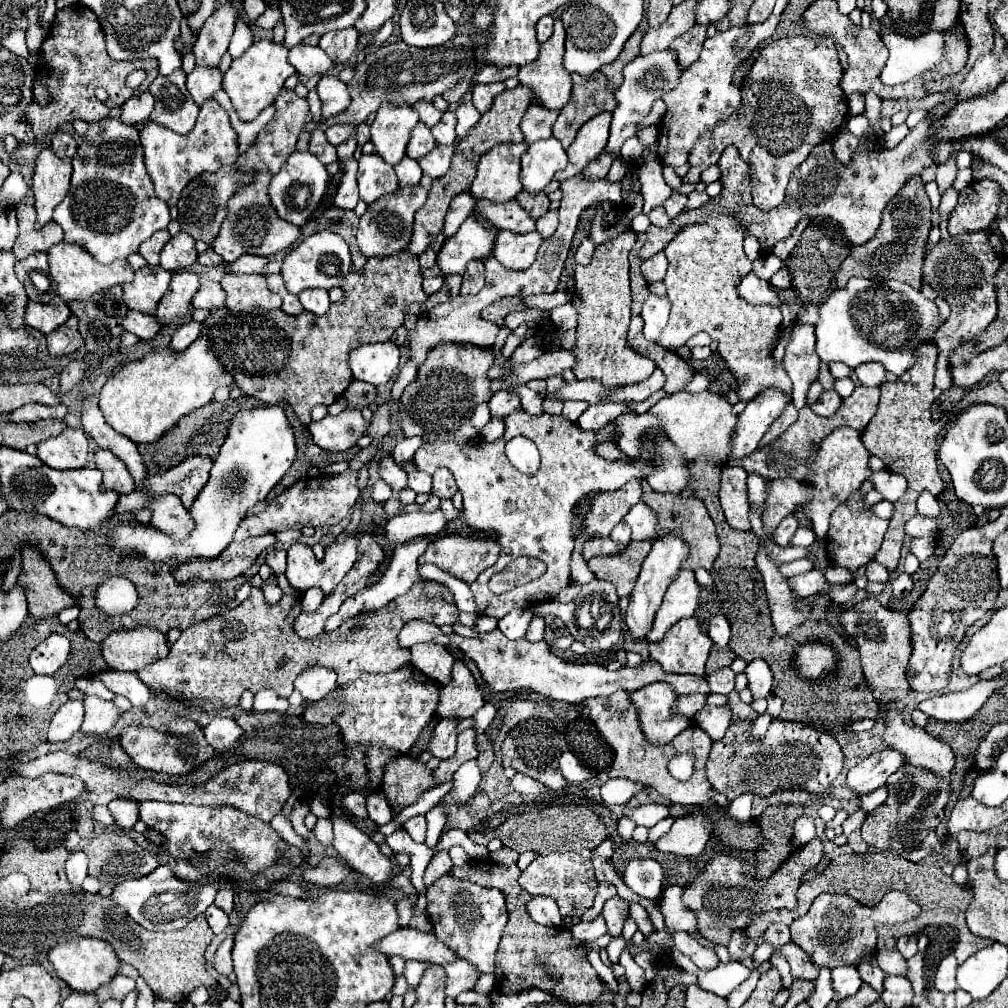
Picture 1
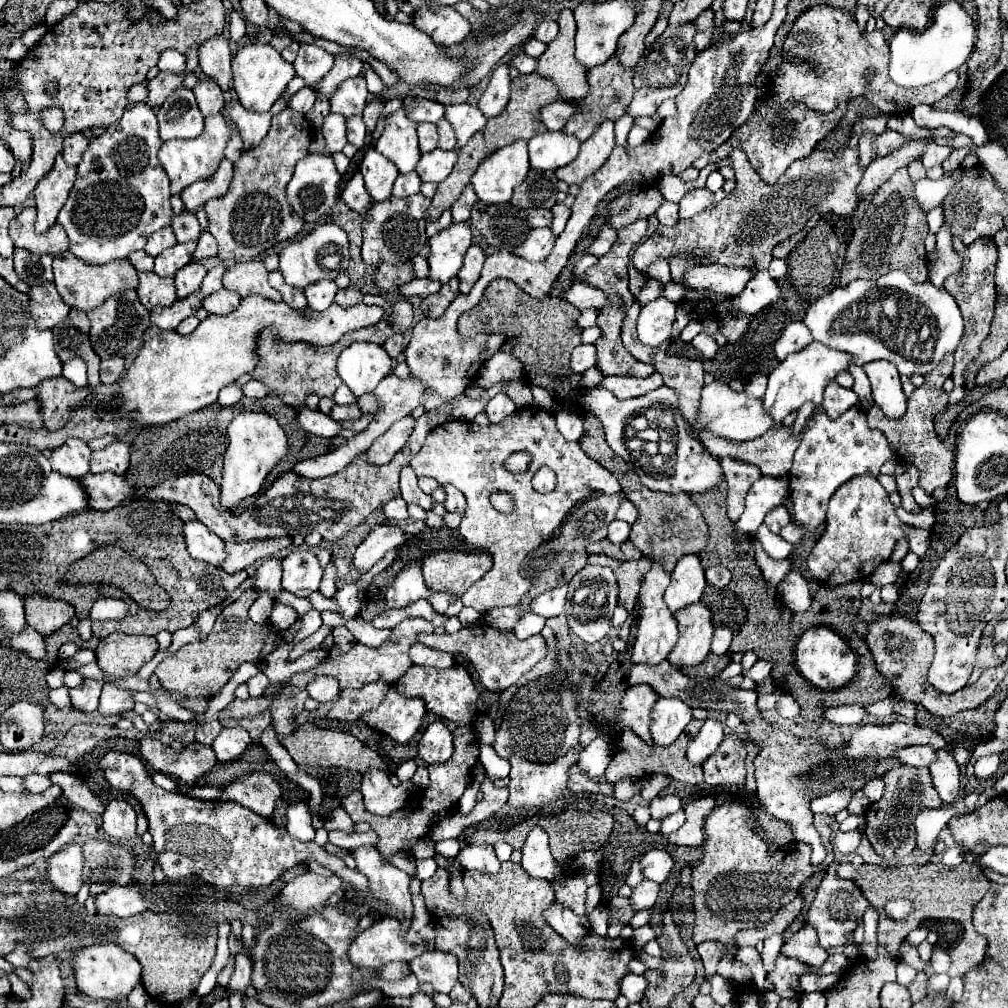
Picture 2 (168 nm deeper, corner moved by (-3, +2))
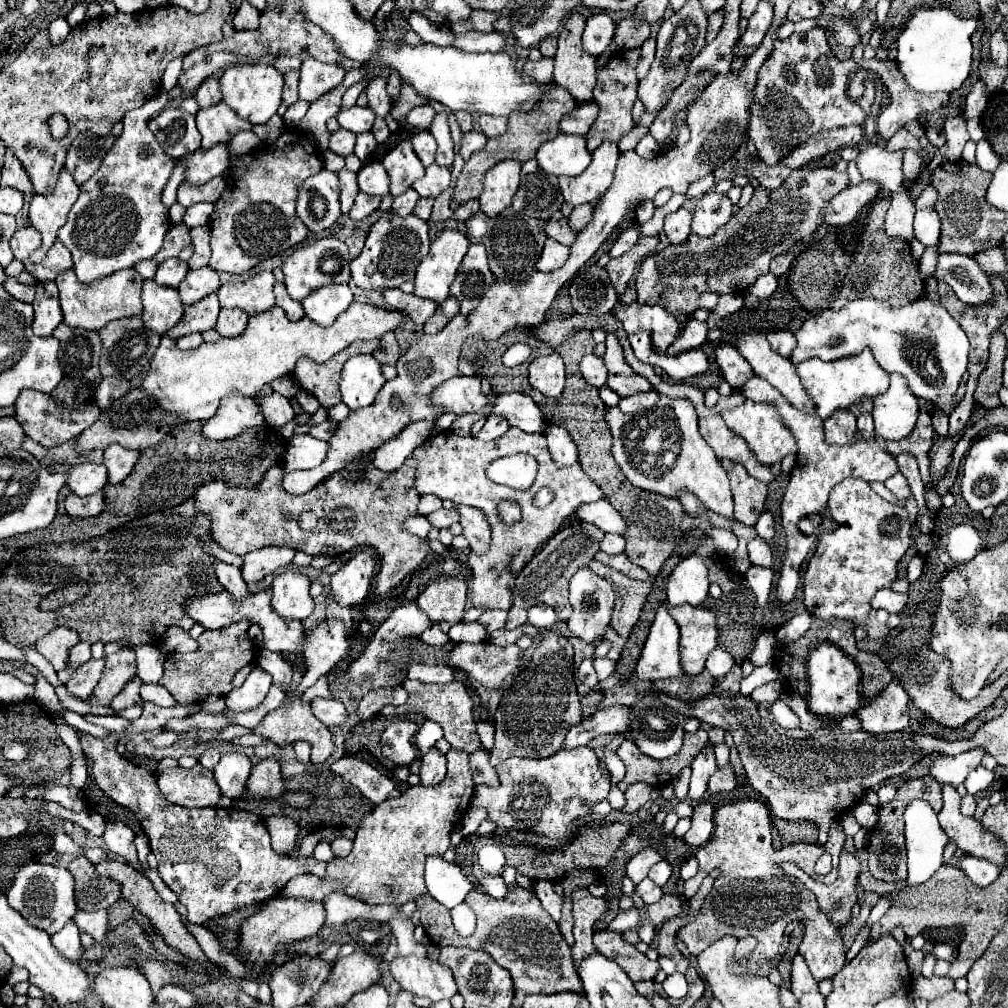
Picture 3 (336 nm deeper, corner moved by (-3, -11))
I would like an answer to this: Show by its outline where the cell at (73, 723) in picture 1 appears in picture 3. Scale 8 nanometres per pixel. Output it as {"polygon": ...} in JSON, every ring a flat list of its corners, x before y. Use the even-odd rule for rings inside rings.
{"polygon":[[90,659,88,663,84,663,72,677,70,681,66,683,66,691,68,695,80,699,80,701,88,701,92,699,92,693,98,685,98,679,102,675,102,669,104,669,104,659,96,661,96,659]]}

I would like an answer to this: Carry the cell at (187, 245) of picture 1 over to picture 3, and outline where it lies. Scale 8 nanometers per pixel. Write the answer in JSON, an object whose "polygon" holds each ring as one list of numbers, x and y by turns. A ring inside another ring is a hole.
{"polygon":[[168,259,164,263,158,265,158,271,156,271,156,277,154,281,164,285,164,287,178,287,180,281,186,277,186,273,190,271,188,263,186,261,180,261,180,259]]}

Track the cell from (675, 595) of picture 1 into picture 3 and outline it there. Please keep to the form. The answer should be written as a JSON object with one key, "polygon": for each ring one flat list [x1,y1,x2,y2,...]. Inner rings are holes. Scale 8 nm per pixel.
{"polygon":[[690,555,668,577,666,593,668,593,668,605,680,607,680,605,692,605,698,607,708,597,708,569,704,565,704,559,700,555]]}

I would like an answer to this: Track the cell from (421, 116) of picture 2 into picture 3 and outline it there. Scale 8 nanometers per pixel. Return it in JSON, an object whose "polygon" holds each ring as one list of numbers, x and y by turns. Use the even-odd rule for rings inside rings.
{"polygon":[[422,105,422,107,414,107,414,109,406,115,406,121,408,121,414,129,430,129,434,115,436,115,436,113,434,113,432,105]]}

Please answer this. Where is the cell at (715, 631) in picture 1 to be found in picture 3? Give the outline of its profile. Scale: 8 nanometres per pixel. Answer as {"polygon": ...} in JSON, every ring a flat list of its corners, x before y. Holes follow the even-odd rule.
{"polygon":[[716,647,716,649,708,655,708,661,706,661,706,669,708,669,716,679,724,677,724,675,732,669,732,665,734,665,732,655,728,655,726,651,722,651,720,647]]}

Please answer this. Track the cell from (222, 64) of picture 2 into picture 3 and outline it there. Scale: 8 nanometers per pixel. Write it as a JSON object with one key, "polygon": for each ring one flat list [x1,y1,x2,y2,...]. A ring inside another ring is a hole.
{"polygon":[[208,77,198,89,196,89,196,101,200,105,200,109,204,107,212,107,216,103,222,101,222,91,220,91,220,81,216,77]]}

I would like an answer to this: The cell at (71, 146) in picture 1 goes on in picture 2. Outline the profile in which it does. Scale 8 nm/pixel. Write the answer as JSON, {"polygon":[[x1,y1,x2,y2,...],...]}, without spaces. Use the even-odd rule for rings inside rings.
{"polygon":[[76,132,72,136,68,136,64,140,64,150,62,150,62,156,64,160,70,164,70,166,78,166,80,160,82,160,82,154,84,154,84,148,88,148,90,140,86,134,82,132]]}

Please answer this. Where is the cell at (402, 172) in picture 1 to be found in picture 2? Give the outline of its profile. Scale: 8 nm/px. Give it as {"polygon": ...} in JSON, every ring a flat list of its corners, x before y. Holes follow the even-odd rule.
{"polygon":[[410,172,410,174,400,174,394,182,394,188,392,188,392,196,396,198,408,198,412,194,416,194,420,190,420,176,416,172]]}

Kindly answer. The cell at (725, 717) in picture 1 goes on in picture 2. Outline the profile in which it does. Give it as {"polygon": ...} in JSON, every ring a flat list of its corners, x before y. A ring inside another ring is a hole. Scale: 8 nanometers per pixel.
{"polygon":[[708,718,700,728,700,732,696,734,696,738,688,744,688,750,686,750,688,762,702,764,712,752,716,752,722,738,724,738,724,724,716,718]]}

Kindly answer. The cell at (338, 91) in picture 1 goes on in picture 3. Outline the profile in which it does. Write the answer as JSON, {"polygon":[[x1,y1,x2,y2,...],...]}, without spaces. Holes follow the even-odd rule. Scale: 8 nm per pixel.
{"polygon":[[354,105,350,109,342,109,336,119,342,129,348,129,352,133,366,133,372,129,375,115,368,106]]}

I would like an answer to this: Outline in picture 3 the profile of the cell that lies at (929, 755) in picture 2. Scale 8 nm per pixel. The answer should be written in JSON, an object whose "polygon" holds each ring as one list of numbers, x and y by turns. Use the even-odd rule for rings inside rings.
{"polygon":[[974,749,974,751,966,751,954,757,938,757,932,765,930,765,930,775,938,781,938,783,950,783,954,787,958,787,960,783,964,783,964,779,968,777,968,773,980,765,980,759,984,755,984,749]]}

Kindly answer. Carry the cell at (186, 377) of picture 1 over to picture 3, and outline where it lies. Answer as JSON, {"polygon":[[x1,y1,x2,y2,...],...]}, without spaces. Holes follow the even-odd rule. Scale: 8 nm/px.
{"polygon":[[352,303,344,313,336,317,332,325,322,327,318,323,312,323,312,319,308,317,292,323,280,307,272,307,250,317,242,335,220,337,216,343,202,343,200,347,190,351,178,349,176,341,164,335,150,361,140,389,148,397,152,397,166,415,176,417,176,421,180,423,208,421,214,417,220,399,228,391,240,391,242,395,254,397,254,393,262,385,288,375,300,357,310,357,316,363,326,363,356,339,376,339,386,331,394,331,402,323,402,319,404,315,398,311]]}

